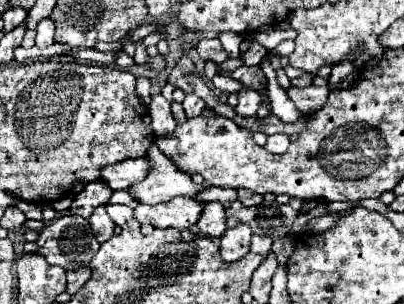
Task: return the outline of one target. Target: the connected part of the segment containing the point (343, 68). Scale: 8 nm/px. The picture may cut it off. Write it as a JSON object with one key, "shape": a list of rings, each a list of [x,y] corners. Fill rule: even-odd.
{"shape":[[[342,61],[342,63],[334,65],[332,75],[330,75],[330,79],[328,79],[328,87],[332,87],[332,85],[344,81],[344,79],[346,79],[350,73],[354,73],[354,71],[356,71],[356,67],[354,67],[352,61]]]}

